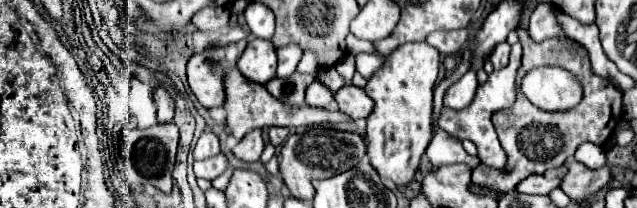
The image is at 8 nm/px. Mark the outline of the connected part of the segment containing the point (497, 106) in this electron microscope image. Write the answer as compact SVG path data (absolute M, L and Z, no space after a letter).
M514 44L512 46L512 52L510 52L510 62L506 68L502 70L494 70L488 80L484 84L478 86L476 90L476 96L472 100L470 106L466 106L464 110L450 110L450 108L442 108L442 114L440 114L440 122L438 126L442 130L448 130L448 134L464 140L472 140L478 148L478 158L480 162L492 168L502 168L504 166L504 150L500 148L500 142L498 142L498 136L496 136L496 130L492 126L492 120L490 116L496 112L496 110L502 110L506 106L512 106L516 102L516 72L520 68L520 62L522 62L522 46L520 44Z

